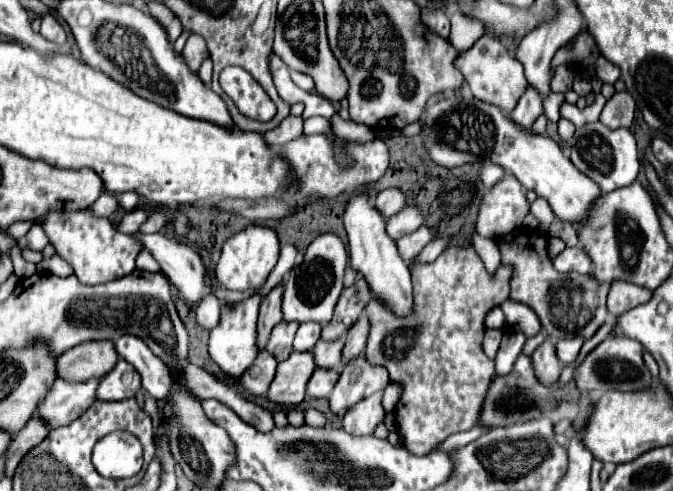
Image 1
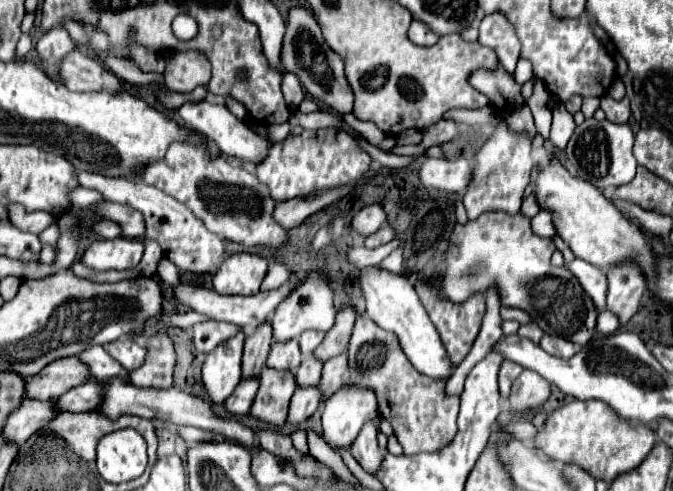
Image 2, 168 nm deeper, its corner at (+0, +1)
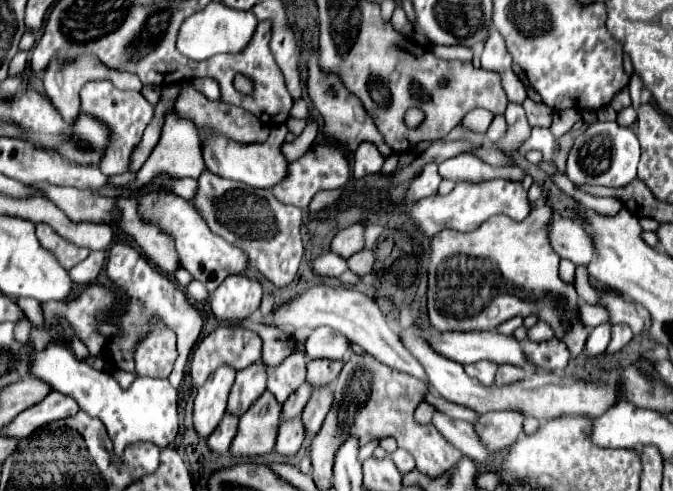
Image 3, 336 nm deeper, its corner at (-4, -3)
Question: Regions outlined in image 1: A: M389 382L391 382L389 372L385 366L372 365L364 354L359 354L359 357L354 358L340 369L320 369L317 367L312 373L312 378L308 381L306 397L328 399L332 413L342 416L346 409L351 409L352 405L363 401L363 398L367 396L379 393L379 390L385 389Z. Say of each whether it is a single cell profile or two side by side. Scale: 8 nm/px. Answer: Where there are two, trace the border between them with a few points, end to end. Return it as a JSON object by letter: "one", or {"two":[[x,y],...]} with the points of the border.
{"A":{"two":[[340,369],[334,384],[328,399]]}}

